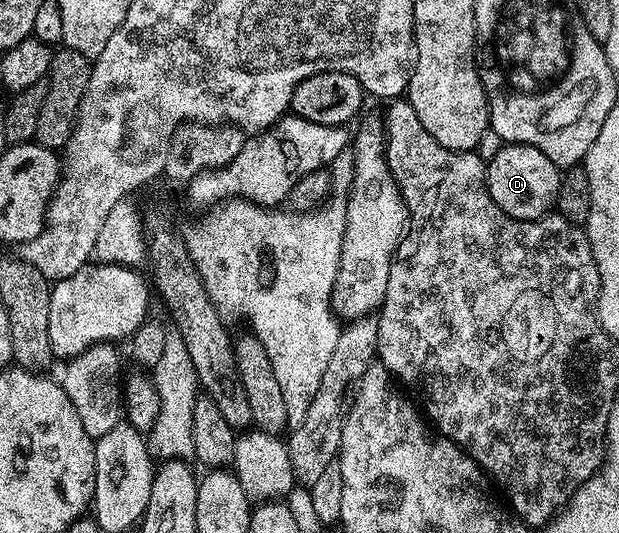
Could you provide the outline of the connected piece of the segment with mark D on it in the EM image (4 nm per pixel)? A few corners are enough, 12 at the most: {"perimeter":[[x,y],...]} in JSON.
{"perimeter":[[504,144],[486,171],[510,218],[555,209],[562,172],[529,144]]}

